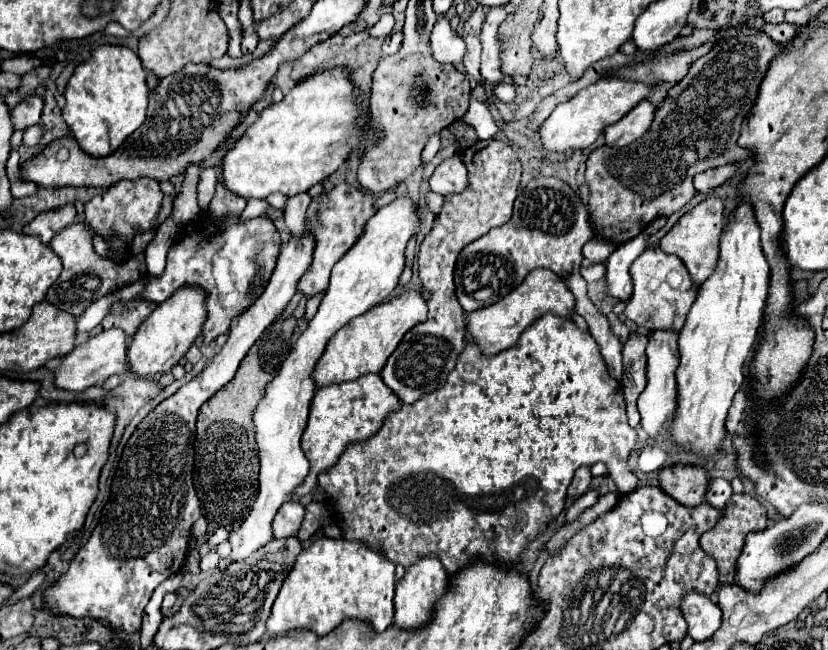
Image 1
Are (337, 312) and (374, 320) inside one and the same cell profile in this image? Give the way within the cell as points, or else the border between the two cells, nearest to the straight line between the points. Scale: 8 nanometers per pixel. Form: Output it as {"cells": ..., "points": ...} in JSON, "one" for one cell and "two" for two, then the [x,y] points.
{"cells":"two","points":[[338,333],[354,318],[361,316],[364,312],[369,312],[374,306],[382,302]]}

